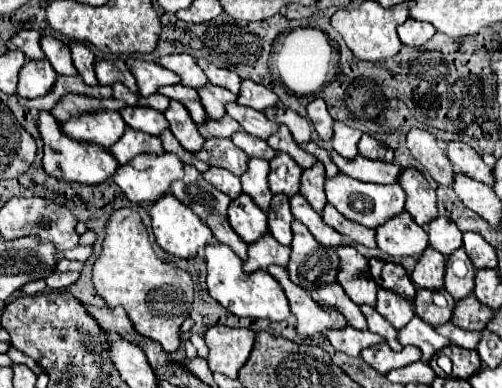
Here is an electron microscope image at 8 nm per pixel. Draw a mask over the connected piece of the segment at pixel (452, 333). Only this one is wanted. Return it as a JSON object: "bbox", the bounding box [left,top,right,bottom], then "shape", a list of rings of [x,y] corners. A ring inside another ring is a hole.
{"bbox":[436,322,480,350],"shape":[[[452,322],[440,324],[440,326],[436,328],[436,332],[442,334],[442,336],[446,336],[452,344],[456,344],[456,346],[460,346],[460,348],[466,348],[466,350],[474,350],[474,348],[478,346],[478,342],[480,342],[480,332],[462,330],[462,328],[458,328],[456,324],[452,324]]]}

